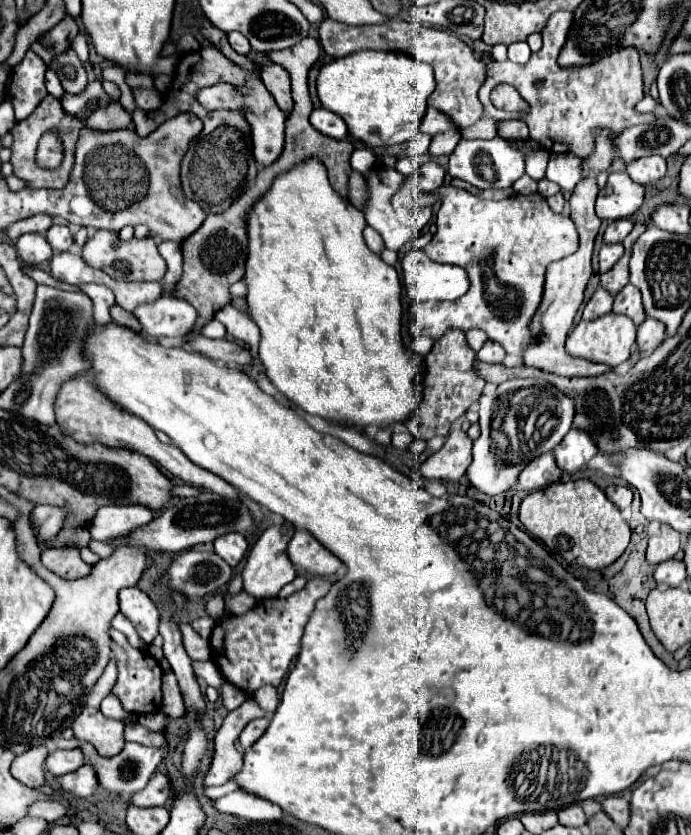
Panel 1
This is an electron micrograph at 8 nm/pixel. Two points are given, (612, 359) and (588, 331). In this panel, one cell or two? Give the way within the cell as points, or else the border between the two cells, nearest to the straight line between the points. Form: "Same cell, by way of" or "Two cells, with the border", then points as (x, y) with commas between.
Same cell, by way of (606, 359)

